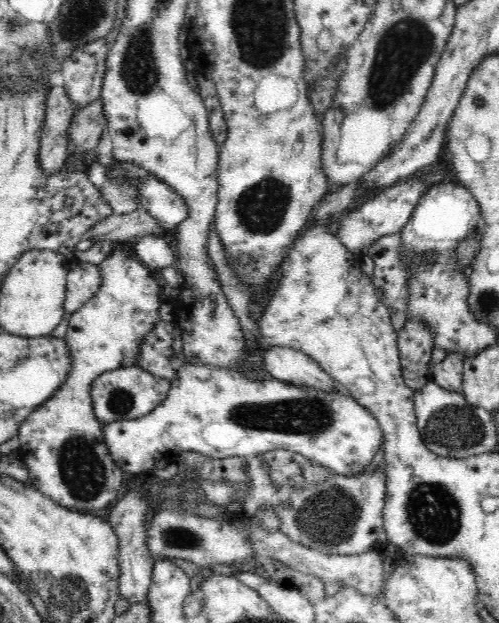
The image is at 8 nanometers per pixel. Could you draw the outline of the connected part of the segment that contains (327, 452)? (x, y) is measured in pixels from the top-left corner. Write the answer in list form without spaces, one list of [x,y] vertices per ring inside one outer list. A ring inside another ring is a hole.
[[[186,361],[185,364],[179,368],[177,378],[171,380],[169,396],[163,400],[159,406],[156,406],[155,410],[152,410],[149,414],[135,420],[119,420],[110,423],[102,423],[102,433],[104,443],[107,445],[114,463],[129,474],[151,473],[153,464],[157,464],[157,461],[161,460],[161,458],[174,458],[183,451],[198,452],[199,454],[214,459],[221,459],[230,456],[252,457],[265,454],[265,452],[271,452],[271,450],[279,450],[279,448],[281,448],[283,450],[297,452],[297,454],[302,454],[303,456],[310,458],[313,462],[326,467],[331,472],[347,476],[363,472],[363,468],[373,460],[373,456],[377,454],[377,450],[383,447],[382,444],[384,443],[384,434],[378,420],[371,414],[371,411],[368,408],[361,406],[340,386],[333,388],[331,392],[321,392],[314,388],[299,388],[294,384],[284,383],[282,380],[247,379],[247,377],[245,377],[245,375],[240,371],[230,370],[230,368],[217,368],[212,364],[189,364]]]

